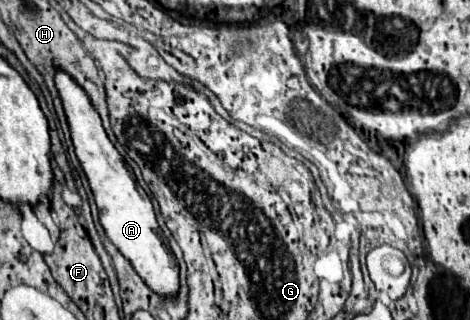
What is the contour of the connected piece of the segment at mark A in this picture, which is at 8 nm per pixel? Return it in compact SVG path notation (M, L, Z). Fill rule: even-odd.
M58 72L54 80L64 104L76 156L92 188L94 202L98 206L100 224L106 236L120 250L120 254L134 266L136 274L144 280L144 284L148 284L148 288L152 288L152 292L164 296L164 300L174 300L180 288L180 270L168 240L162 236L148 194L136 182L132 168L124 162L124 158L118 154L114 144L106 136L100 114L94 110L84 90L64 72Z

